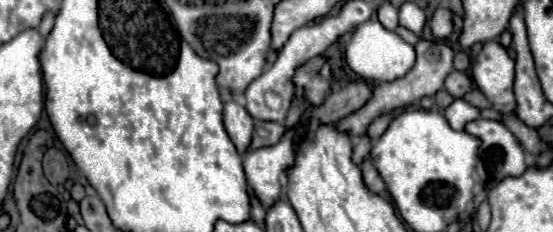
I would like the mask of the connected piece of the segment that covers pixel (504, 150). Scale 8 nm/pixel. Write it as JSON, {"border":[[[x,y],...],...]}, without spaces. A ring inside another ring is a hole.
{"border":[[[476,119],[466,125],[466,131],[482,141],[480,151],[478,151],[478,179],[480,181],[502,181],[504,177],[510,175],[520,175],[526,171],[526,159],[524,159],[524,149],[518,143],[518,139],[498,121],[488,121],[488,119]]]}

